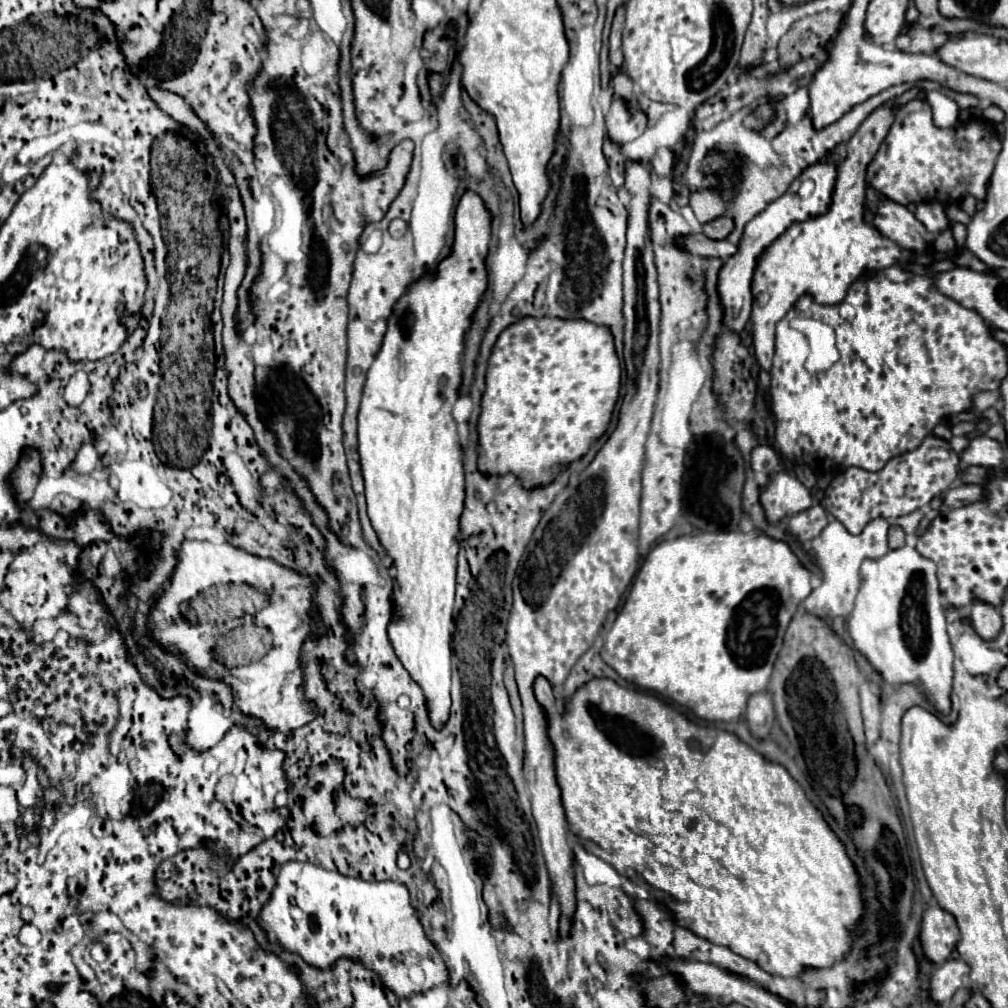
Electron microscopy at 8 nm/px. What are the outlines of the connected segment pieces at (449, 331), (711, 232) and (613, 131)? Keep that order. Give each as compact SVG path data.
M466 191L458 203L456 209L456 239L454 239L454 251L448 259L444 259L438 265L436 275L426 275L414 285L408 287L406 295L400 297L400 301L394 307L392 319L388 319L388 331L384 335L384 343L380 353L376 355L368 379L364 385L364 395L362 395L362 405L358 413L358 453L360 463L362 463L362 477L364 477L364 487L366 487L366 503L368 503L368 517L372 523L372 529L376 531L386 555L392 559L392 565L396 569L394 575L394 589L390 595L392 601L392 619L388 623L388 637L394 647L396 657L404 665L404 669L410 673L410 677L422 687L424 697L426 697L426 707L430 715L430 723L434 729L442 729L450 717L450 677L452 677L452 633L454 633L454 619L452 619L452 609L454 609L454 587L456 587L456 555L460 549L460 515L464 509L464 467L462 467L462 447L460 447L460 437L456 431L456 421L452 419L452 407L458 399L458 387L462 379L462 351L464 351L464 333L470 327L472 313L476 311L482 293L486 291L486 267L484 259L488 255L488 243L490 243L490 213L484 207L482 199L474 191Z
M728 215L716 217L716 219L712 219L712 221L708 221L708 223L704 223L704 225L702 225L704 235L706 235L706 237L710 237L710 239L714 239L714 241L726 239L726 237L728 237L728 233L732 231L732 227L734 227L734 223L732 223L732 219L730 219Z
M616 97L606 115L606 129L612 143L624 145L634 141L646 129L646 115L636 105Z

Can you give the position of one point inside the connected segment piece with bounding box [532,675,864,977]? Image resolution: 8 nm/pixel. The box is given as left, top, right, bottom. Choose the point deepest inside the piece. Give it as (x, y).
(727, 842)

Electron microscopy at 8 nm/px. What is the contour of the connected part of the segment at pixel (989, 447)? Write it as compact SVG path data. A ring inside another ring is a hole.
M978 435L972 437L968 447L962 453L962 459L968 465L980 465L980 467L1000 467L1004 461L1004 449L998 441L986 437L986 435Z

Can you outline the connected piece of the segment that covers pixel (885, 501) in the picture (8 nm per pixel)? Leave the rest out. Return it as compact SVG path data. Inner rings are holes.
M928 435L924 443L910 453L898 455L886 463L876 473L864 471L860 467L850 467L842 475L838 475L826 489L824 493L824 509L834 515L852 535L858 535L868 521L882 517L882 519L892 519L892 517L902 517L908 515L924 505L928 505L936 495L946 491L950 483L958 477L958 467L960 457L950 449L948 441L938 439L936 435ZM930 447L944 447L950 451L950 459L946 461L932 461L926 463L924 455Z

